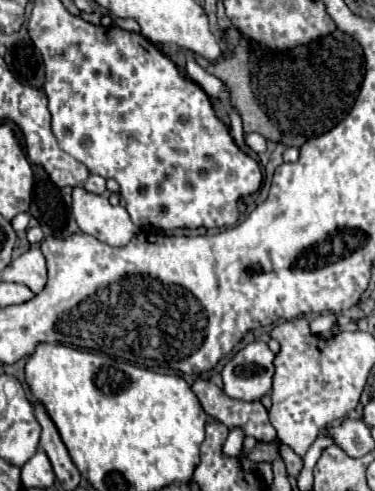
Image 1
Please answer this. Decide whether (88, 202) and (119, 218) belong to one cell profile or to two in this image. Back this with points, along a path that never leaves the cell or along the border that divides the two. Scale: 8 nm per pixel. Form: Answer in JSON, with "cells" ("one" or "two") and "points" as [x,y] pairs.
{"cells":"one","points":[[104,212]]}

